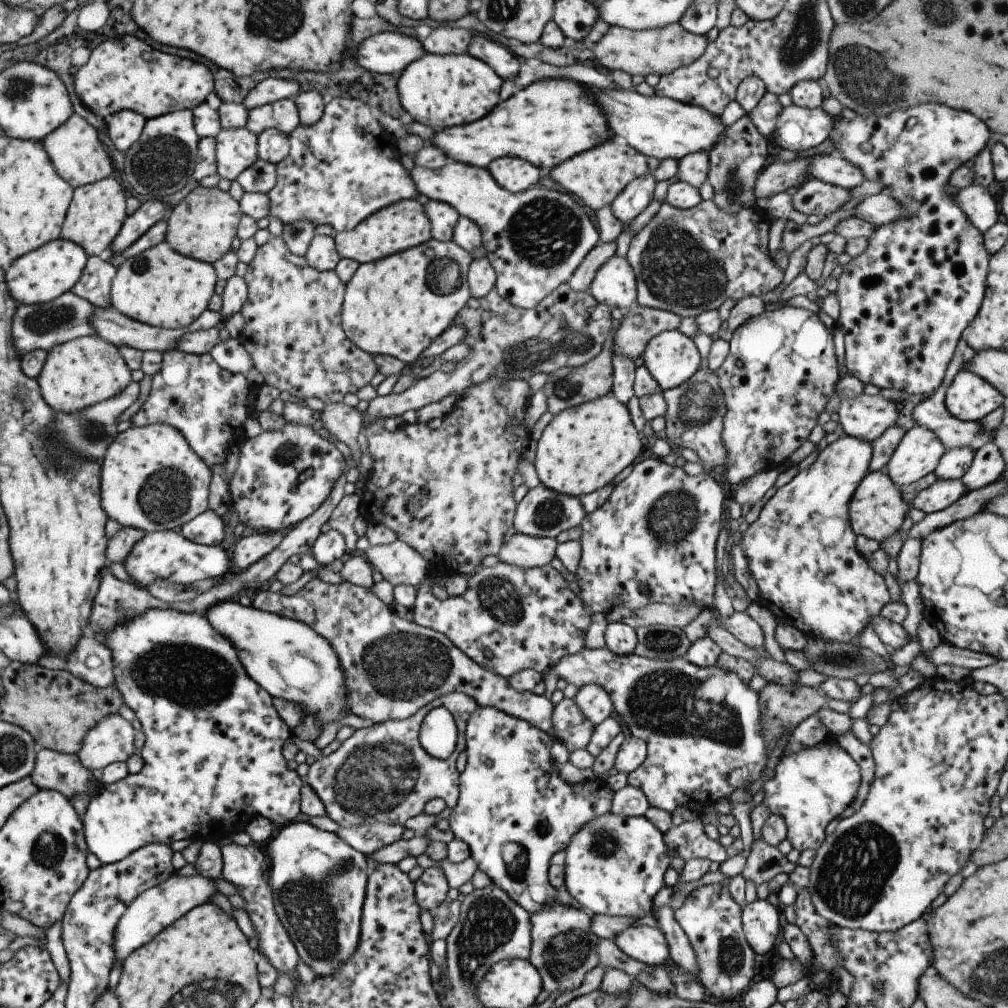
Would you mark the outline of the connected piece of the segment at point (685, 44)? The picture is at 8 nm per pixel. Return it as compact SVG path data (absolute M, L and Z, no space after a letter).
M679 23L658 29L636 31L613 25L607 29L591 50L599 64L607 70L623 70L630 76L648 74L661 76L695 62L703 54L707 43L706 35L691 34Z

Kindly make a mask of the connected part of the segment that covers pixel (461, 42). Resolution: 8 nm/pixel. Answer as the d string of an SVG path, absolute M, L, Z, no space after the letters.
M444 25L431 29L421 44L427 53L458 55L467 52L471 37L472 33L466 29Z

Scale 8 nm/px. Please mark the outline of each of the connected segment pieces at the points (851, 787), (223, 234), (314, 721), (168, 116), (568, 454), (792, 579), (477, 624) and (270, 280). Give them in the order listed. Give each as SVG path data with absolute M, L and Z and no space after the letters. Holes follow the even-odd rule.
M823 742L815 747L799 748L794 753L780 756L775 767L775 773L761 788L764 797L763 804L770 814L782 816L786 824L786 838L793 849L801 852L805 849L819 848L826 837L823 833L825 826L839 816L853 809L859 801L859 766L852 761L849 754L833 742Z
M201 187L190 191L166 216L164 241L179 254L212 265L231 248L242 212L238 202L217 187Z
M231 599L212 604L206 610L204 617L216 633L232 643L242 669L253 682L257 683L257 686L260 686L271 698L296 702L302 706L304 718L302 723L291 731L291 736L313 742L326 723L340 720L347 715L344 676L332 647L320 634L300 622L257 610L251 605L242 606Z
M170 111L146 119L139 138L124 152L123 181L135 194L161 199L181 190L192 177L196 161L196 144L200 139L192 123L192 111Z
M610 390L603 397L553 415L536 441L532 465L540 484L556 493L577 498L609 485L641 452L641 440L627 409Z
M841 434L837 440L831 442L818 454L818 457L807 468L803 468L798 472L789 482L780 486L776 492L768 498L757 516L757 519L751 523L740 538L740 548L743 556L747 562L747 570L750 576L755 580L757 590L759 591L759 600L754 606L762 607L775 615L777 623L789 623L794 626L799 632L802 632L805 638L820 638L826 641L837 641L838 643L845 644L854 642L855 634L860 634L863 628L872 620L873 617L879 615L879 610L890 602L890 596L887 593L887 587L883 577L877 572L873 571L867 560L857 553L855 549L855 536L852 531L848 519L848 504L853 496L854 490L861 482L861 479L868 473L868 462L872 455L872 446L864 440L850 437L849 435Z
M501 562L492 567L480 566L471 574L466 585L461 596L448 597L441 601L431 594L430 588L420 584L410 611L415 624L443 634L453 646L481 668L506 678L523 669L542 673L561 657L574 655L584 649L584 636L590 623L590 614L580 598L569 589L567 581L551 565L532 569L522 569ZM486 650L491 654L489 658L485 655Z
M271 236L265 244L257 246L243 278L248 295L239 312L245 326L236 340L249 353L252 367L263 376L265 384L285 390L291 397L319 399L324 405L341 403L347 392L355 393L370 384L377 372L373 356L359 350L345 336L340 317L344 284L334 270L315 270L304 256L291 254L279 237Z

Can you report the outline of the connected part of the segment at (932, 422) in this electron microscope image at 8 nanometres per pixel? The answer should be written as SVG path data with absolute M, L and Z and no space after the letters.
M954 354L952 359L945 368L945 376L941 384L934 390L934 393L927 398L924 398L920 403L917 403L915 408L912 408L911 414L915 419L917 426L928 428L933 431L937 438L942 442L942 445L946 449L958 449L959 447L969 447L973 452L980 449L985 443L992 442L993 431L985 430L979 421L962 421L955 418L944 405L944 394L950 385L954 375L961 369L961 365L964 363L963 356L960 354Z

